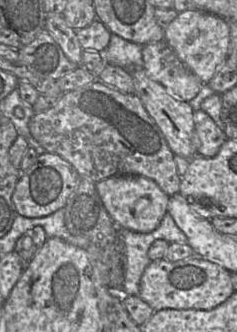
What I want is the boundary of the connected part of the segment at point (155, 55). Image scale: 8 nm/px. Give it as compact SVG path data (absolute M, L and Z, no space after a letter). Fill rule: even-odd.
M164 41L143 45L142 59L143 69L148 77L162 84L170 93L182 101L189 102L198 94L204 85L201 79L187 68Z

